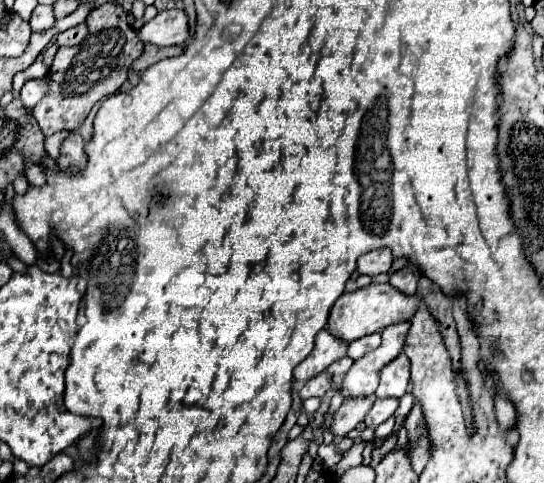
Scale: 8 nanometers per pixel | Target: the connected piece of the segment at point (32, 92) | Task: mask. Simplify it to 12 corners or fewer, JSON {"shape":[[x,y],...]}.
{"shape":[[41,80],[25,82],[21,102],[33,110],[47,92]]}

